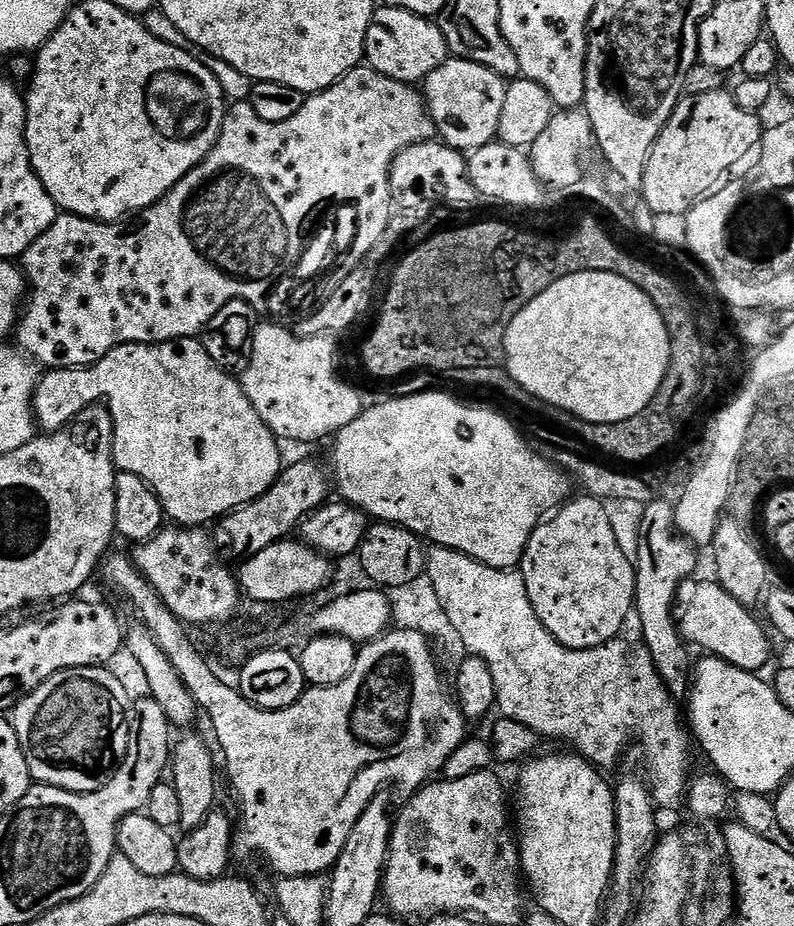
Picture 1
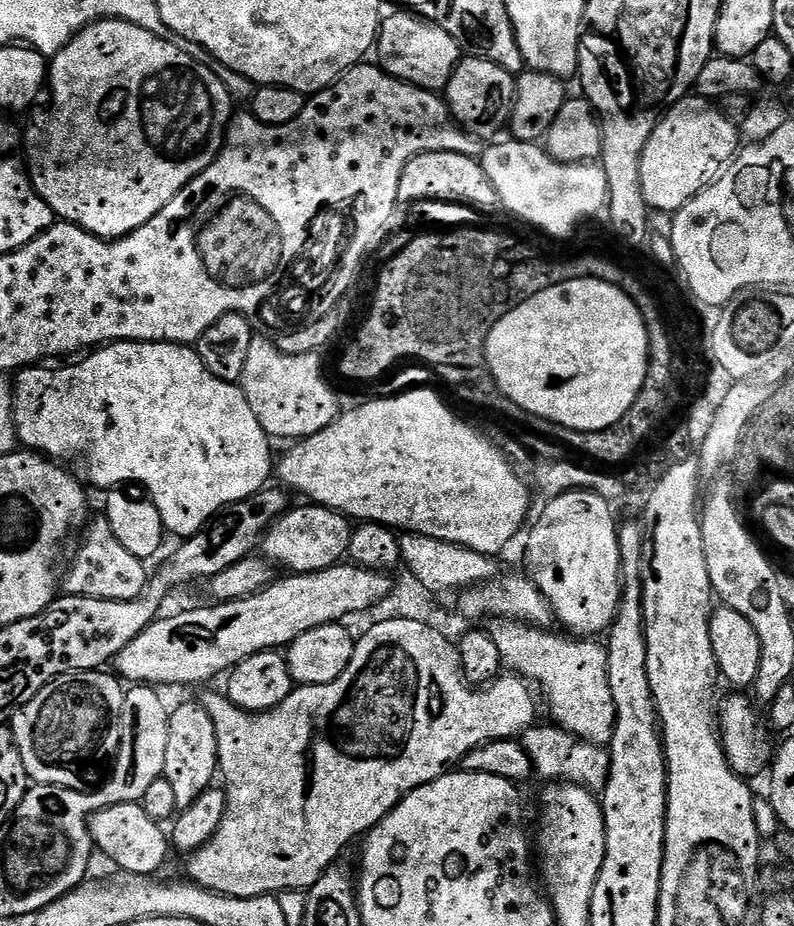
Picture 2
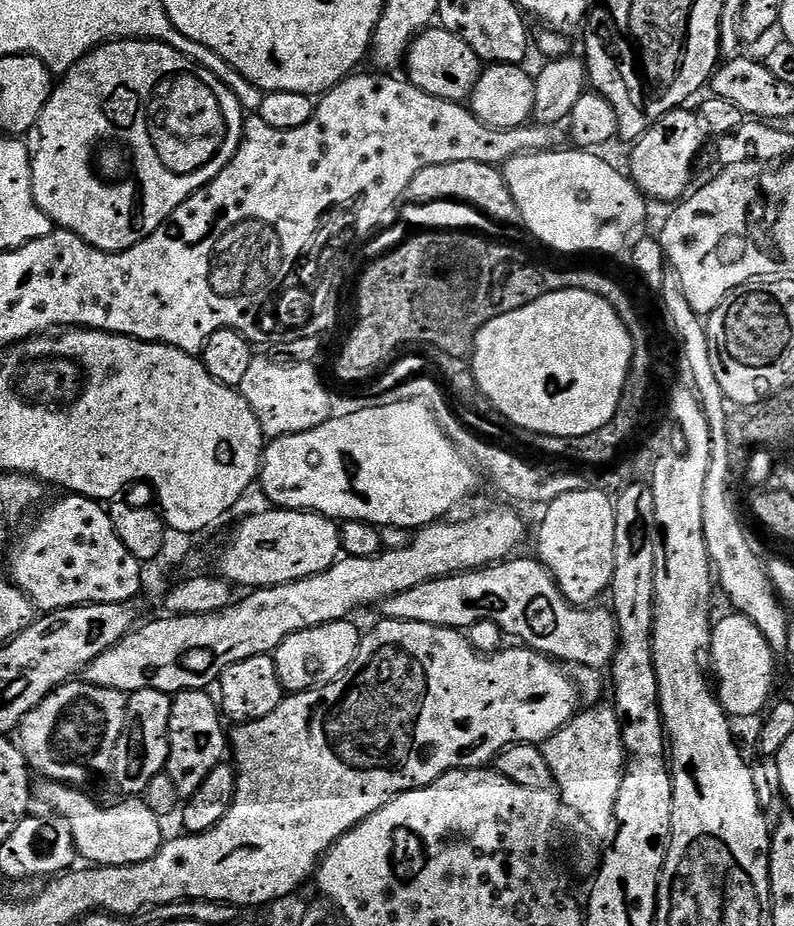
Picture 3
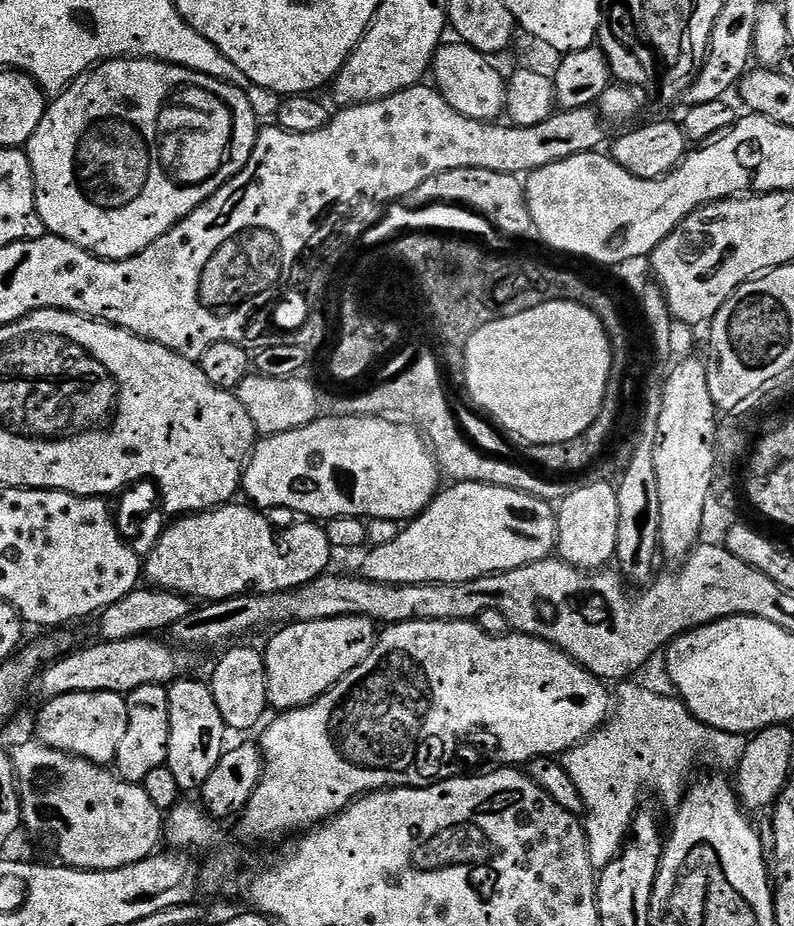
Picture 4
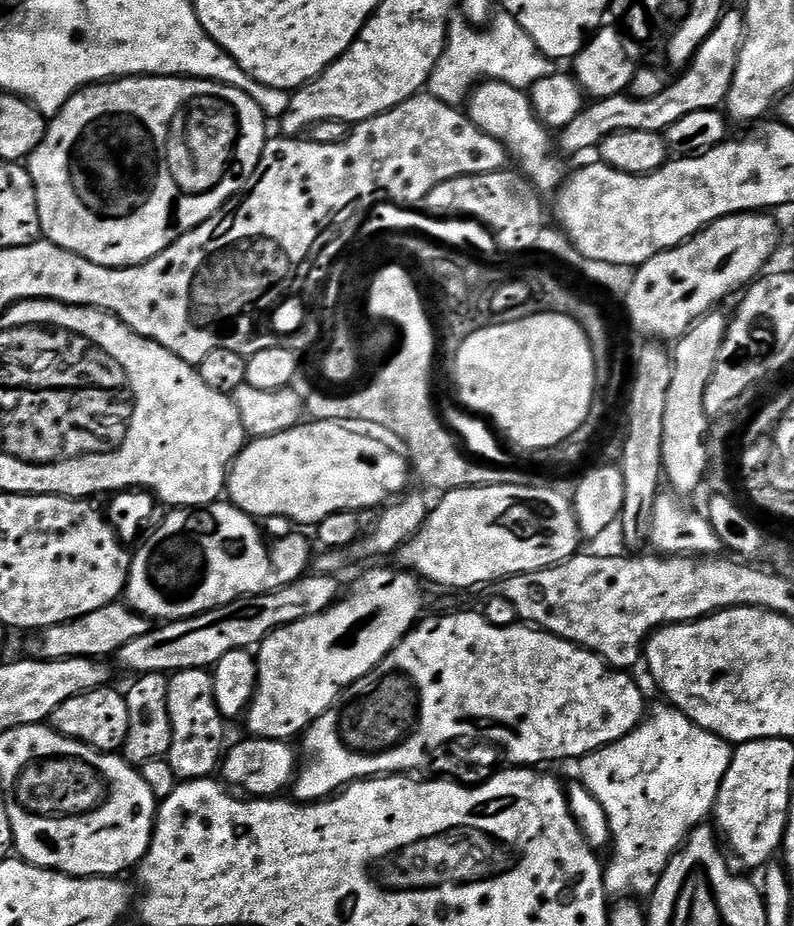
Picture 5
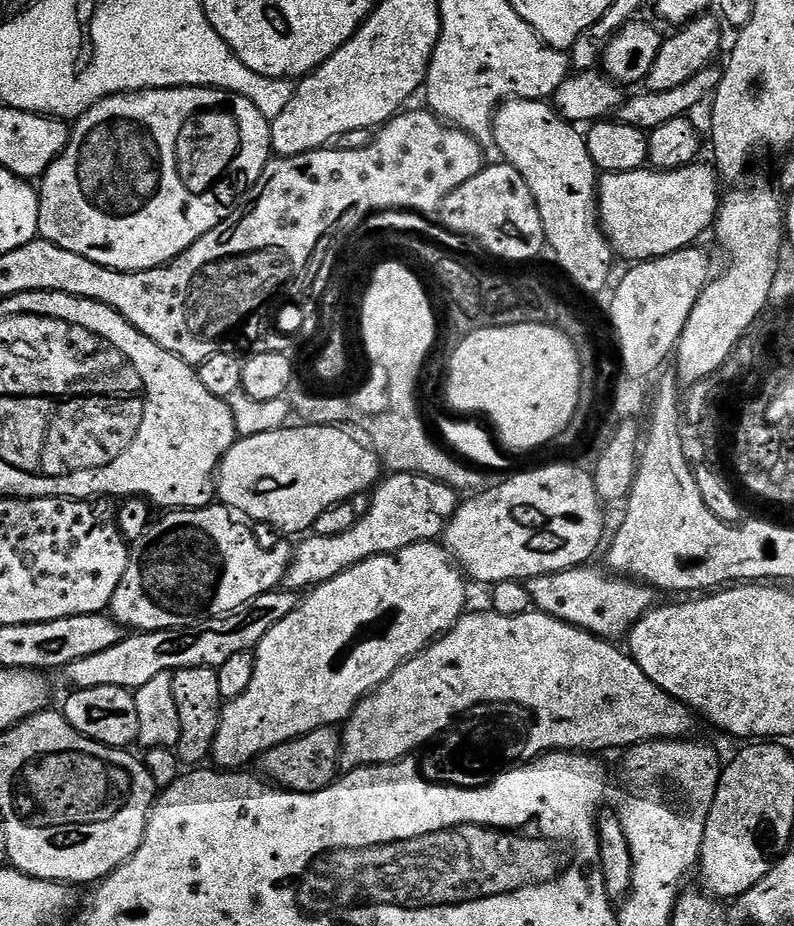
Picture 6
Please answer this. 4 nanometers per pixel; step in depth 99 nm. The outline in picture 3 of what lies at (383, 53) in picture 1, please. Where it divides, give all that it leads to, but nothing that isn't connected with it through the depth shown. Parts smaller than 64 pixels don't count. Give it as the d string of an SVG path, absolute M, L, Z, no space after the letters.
M443 26L425 28L408 48L406 57L406 78L418 90L430 94L434 98L464 102L471 97L474 86L482 71L482 61L462 38L446 31Z

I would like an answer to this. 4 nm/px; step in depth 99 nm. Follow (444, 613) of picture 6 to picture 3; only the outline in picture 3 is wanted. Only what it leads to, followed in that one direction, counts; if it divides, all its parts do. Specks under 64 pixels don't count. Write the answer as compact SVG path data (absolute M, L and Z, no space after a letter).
M351 619L335 620L298 634L290 634L274 653L278 678L285 693L308 692L312 688L321 688L334 682L354 662L357 650L360 649L362 632L352 625Z

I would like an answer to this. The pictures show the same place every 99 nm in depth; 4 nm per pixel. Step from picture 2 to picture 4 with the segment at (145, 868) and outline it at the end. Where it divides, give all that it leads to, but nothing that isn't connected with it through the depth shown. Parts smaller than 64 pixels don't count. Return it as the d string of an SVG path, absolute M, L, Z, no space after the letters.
M31 739L10 752L20 795L20 819L25 829L56 844L65 865L105 872L144 860L161 847L166 820L140 784L121 780L107 767Z

